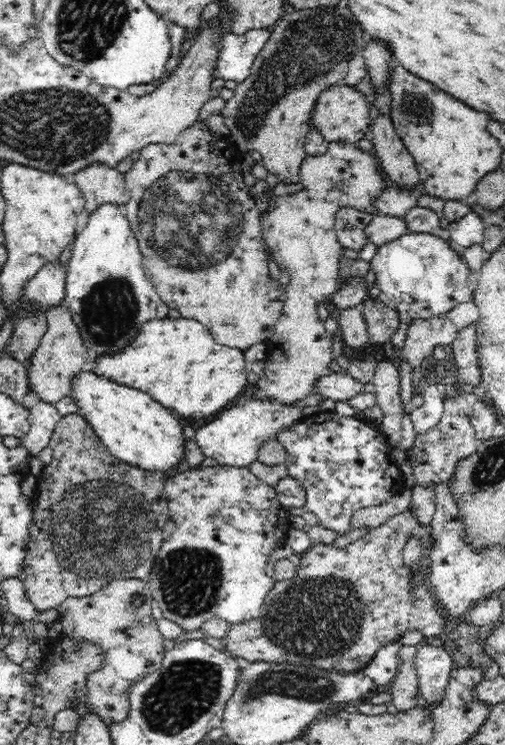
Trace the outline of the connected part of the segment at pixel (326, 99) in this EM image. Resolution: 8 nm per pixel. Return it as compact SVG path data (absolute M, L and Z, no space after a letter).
M338 83L328 87L319 95L311 116L311 125L329 143L348 141L356 144L362 138L369 136L372 124L369 115L370 103L368 103L367 97L352 85Z

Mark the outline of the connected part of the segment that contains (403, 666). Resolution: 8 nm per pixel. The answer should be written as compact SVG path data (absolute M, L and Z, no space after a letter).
M401 646L399 668L389 693L398 711L413 709L418 704L419 680L415 669L417 646Z

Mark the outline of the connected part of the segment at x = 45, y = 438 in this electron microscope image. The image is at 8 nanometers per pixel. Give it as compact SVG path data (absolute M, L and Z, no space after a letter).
M42 399L29 411L30 428L20 442L28 449L28 456L38 457L40 451L49 446L55 426L63 416L60 415L55 404L44 402Z

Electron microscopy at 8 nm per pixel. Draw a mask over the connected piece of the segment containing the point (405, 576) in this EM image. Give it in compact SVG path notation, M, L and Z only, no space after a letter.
M408 508L380 526L370 528L363 537L344 548L335 548L332 543L314 544L299 555L298 571L292 579L275 582L257 618L230 624L227 636L222 640L226 646L224 652L250 662L288 662L350 674L351 671L363 670L382 646L401 639L405 632L419 630L426 639L442 634L447 618L427 587L430 572L428 554L422 557L420 572L414 580L411 580L411 574L404 565L402 550L410 536L422 538L426 547L429 544L428 527L420 524Z

